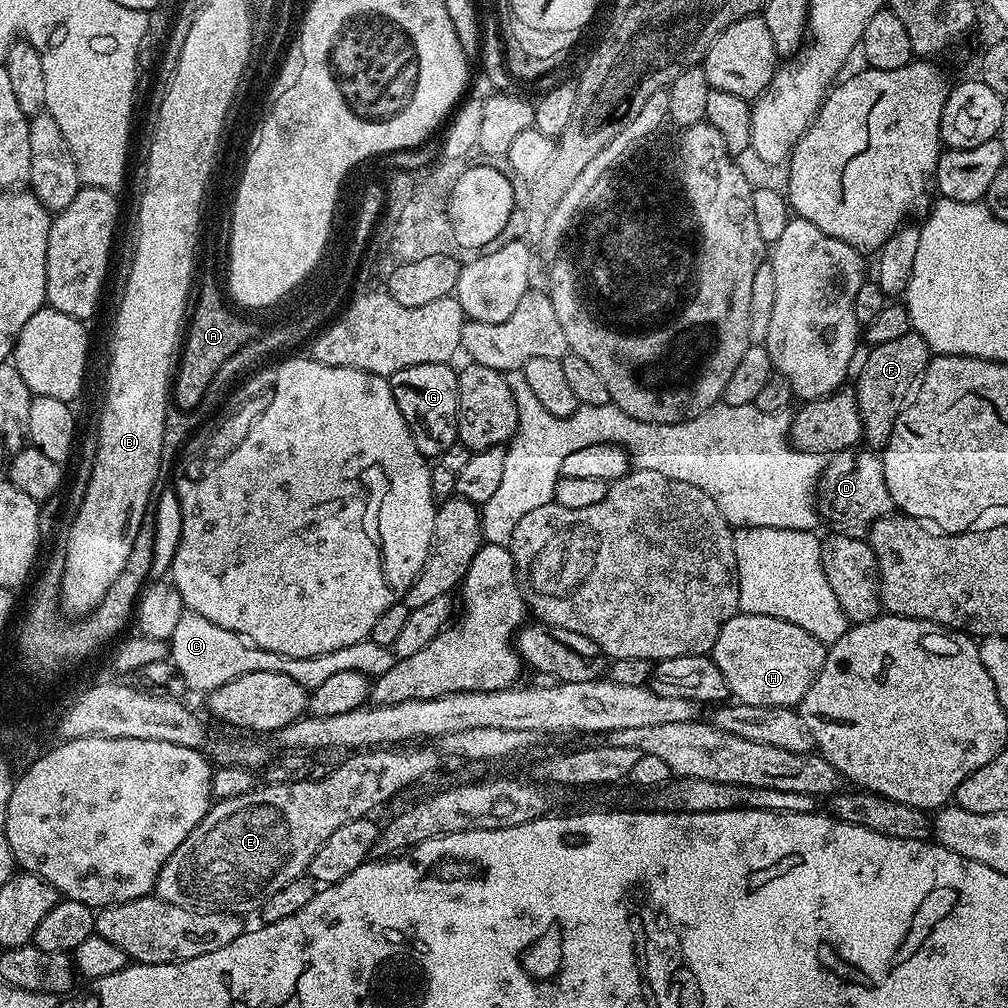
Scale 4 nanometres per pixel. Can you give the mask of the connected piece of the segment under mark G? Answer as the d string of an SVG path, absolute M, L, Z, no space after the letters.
M451 363L406 366L406 370L398 370L393 376L387 377L394 402L398 402L398 410L402 410L402 418L406 418L414 442L425 458L443 457L444 452L458 442L458 372L452 367Z

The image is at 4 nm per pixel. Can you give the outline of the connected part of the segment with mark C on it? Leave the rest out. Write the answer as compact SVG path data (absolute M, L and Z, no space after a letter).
M186 610L182 618L178 618L178 626L170 641L170 659L182 674L182 678L186 678L188 687L193 693L213 692L218 690L218 686L226 686L226 682L234 682L234 678L242 674L255 672L290 674L294 682L311 690L322 686L322 682L327 682L333 674L338 674L342 670L358 670L369 678L375 678L386 674L386 670L390 670L390 666L394 666L397 662L396 653L391 647L379 645L371 638L354 642L354 646L342 646L342 650L330 650L330 654L318 654L314 658L294 657L284 660L283 654L245 648L243 643L233 639L230 632L222 626L214 626L214 622L202 618L202 614L194 614Z

